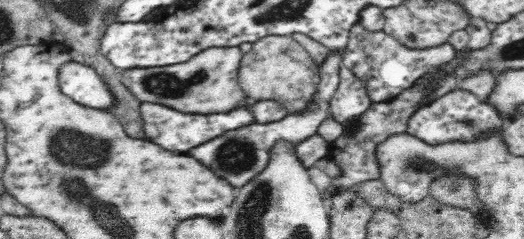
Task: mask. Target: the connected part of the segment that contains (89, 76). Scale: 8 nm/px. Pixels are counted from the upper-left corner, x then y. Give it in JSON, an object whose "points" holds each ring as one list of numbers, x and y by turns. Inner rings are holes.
{"points":[[77,60,61,64,57,84,63,94,89,108,107,111,117,102,97,70]]}

